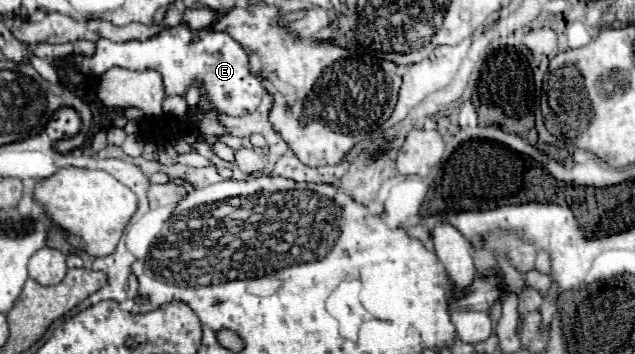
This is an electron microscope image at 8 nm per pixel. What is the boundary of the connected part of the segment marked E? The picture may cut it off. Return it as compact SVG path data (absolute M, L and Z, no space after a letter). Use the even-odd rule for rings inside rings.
M184 26L168 28L158 36L148 38L146 42L130 40L130 42L118 44L106 38L100 38L96 42L96 50L92 56L70 54L70 56L52 60L54 68L66 66L66 64L76 64L82 74L96 74L96 76L104 74L108 68L114 68L114 66L128 68L128 70L154 68L162 74L168 96L182 94L194 80L200 80L202 94L214 102L218 114L226 114L226 116L242 116L242 114L254 112L266 92L266 88L262 86L262 76L252 74L248 54L240 42L236 42L226 32L190 30Z

